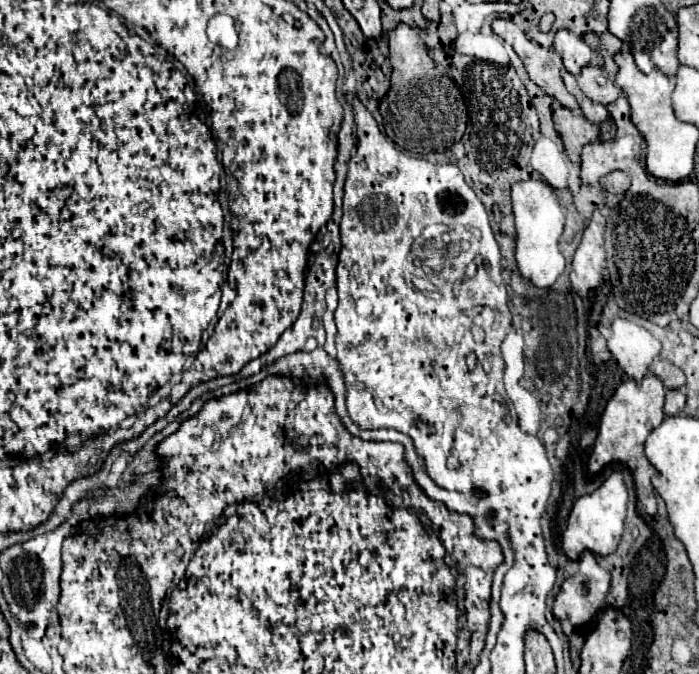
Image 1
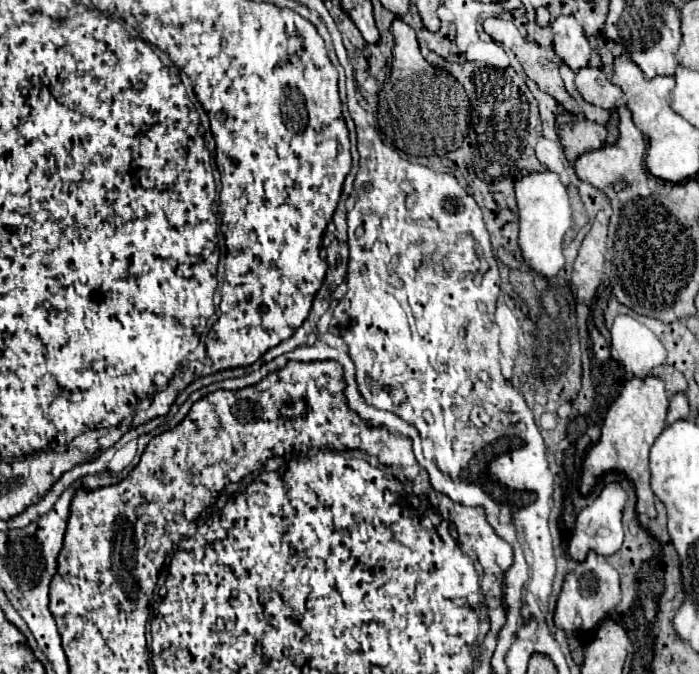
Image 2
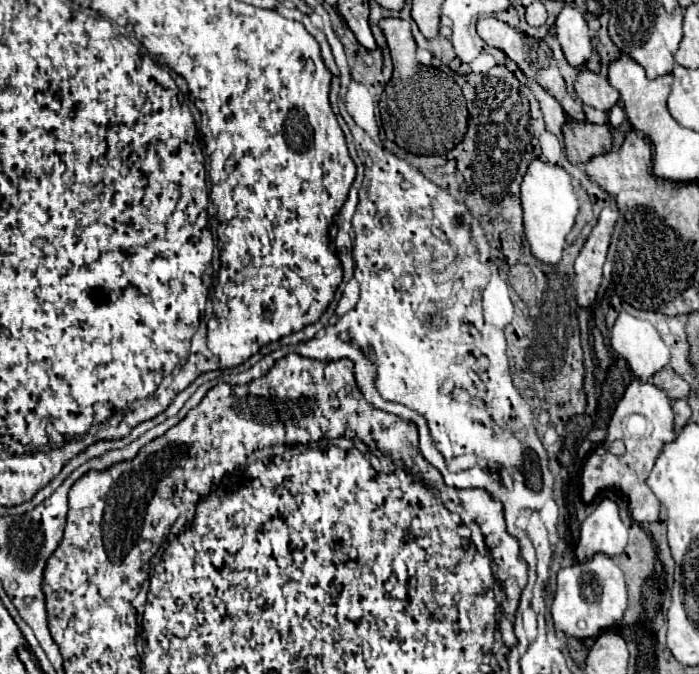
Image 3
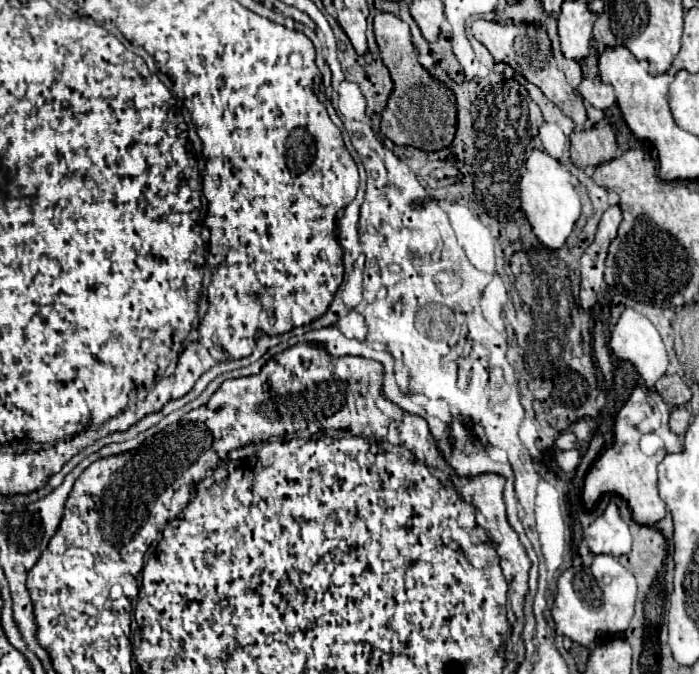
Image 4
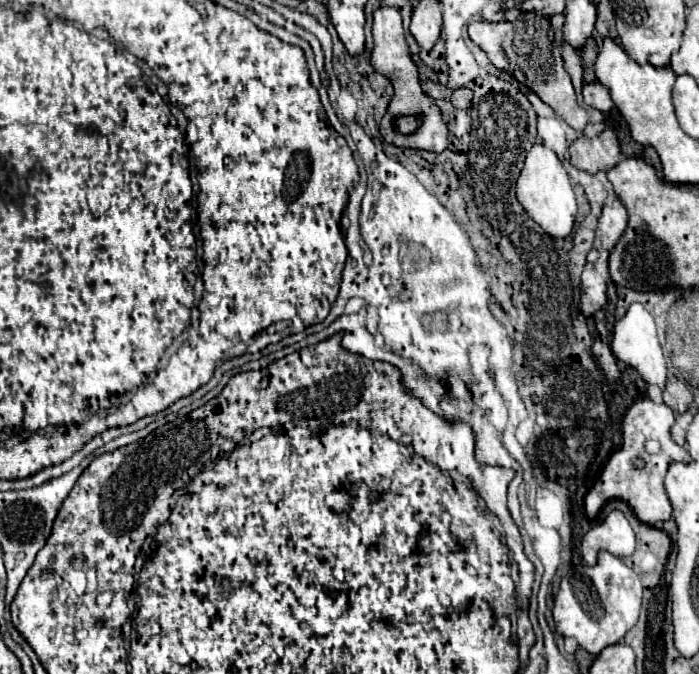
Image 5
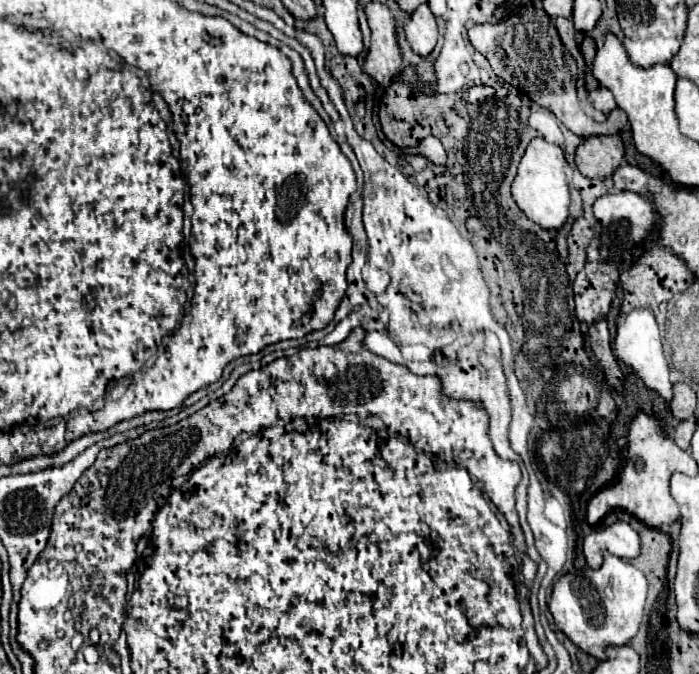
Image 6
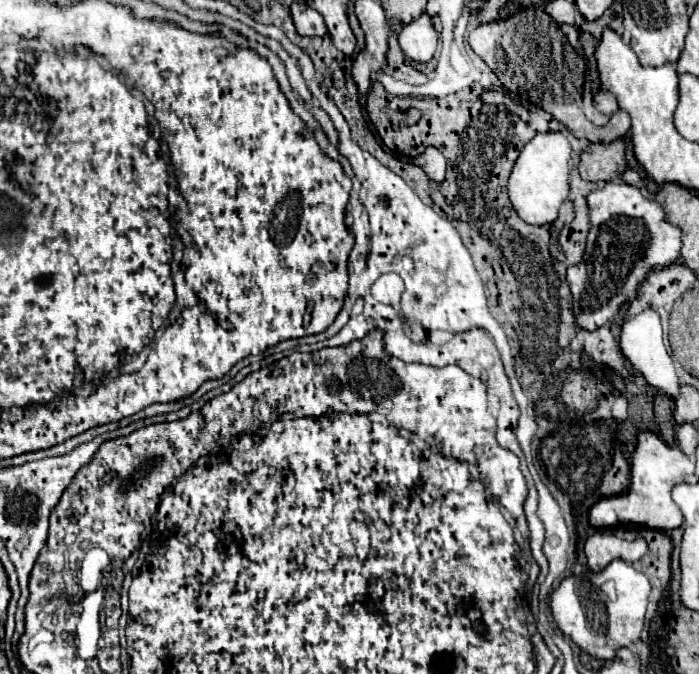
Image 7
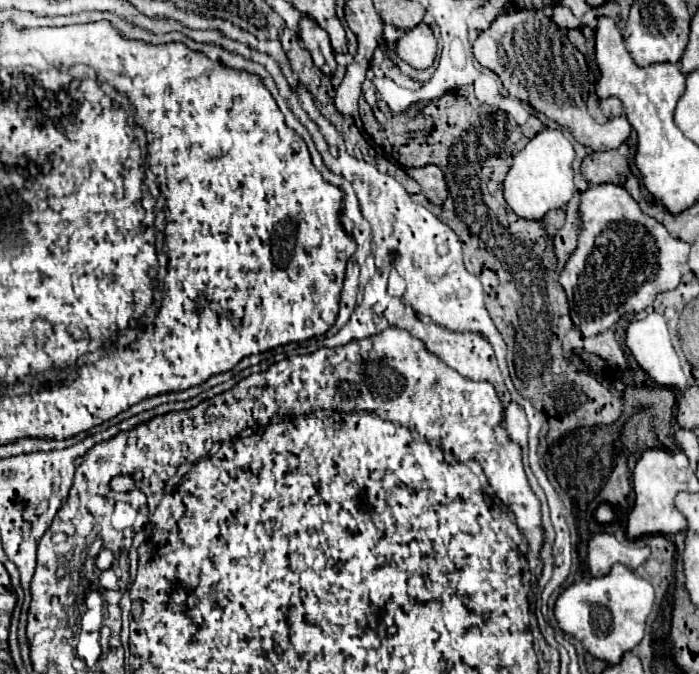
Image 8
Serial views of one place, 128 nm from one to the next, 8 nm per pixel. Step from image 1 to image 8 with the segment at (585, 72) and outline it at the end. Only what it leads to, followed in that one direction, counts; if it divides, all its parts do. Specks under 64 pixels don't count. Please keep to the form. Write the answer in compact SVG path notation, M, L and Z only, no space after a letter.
M606 98L606 100L600 100L600 110L604 112L606 118L618 118L618 116L624 116L624 108L622 108L622 102L618 98Z

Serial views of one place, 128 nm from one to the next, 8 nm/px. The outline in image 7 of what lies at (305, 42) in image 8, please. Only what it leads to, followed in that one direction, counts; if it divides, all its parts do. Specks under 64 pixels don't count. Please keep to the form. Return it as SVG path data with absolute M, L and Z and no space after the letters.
M294 2L290 6L290 14L292 14L292 20L294 20L296 32L300 36L320 36L320 38L326 36L326 24L324 24L322 14L312 10L308 4Z

